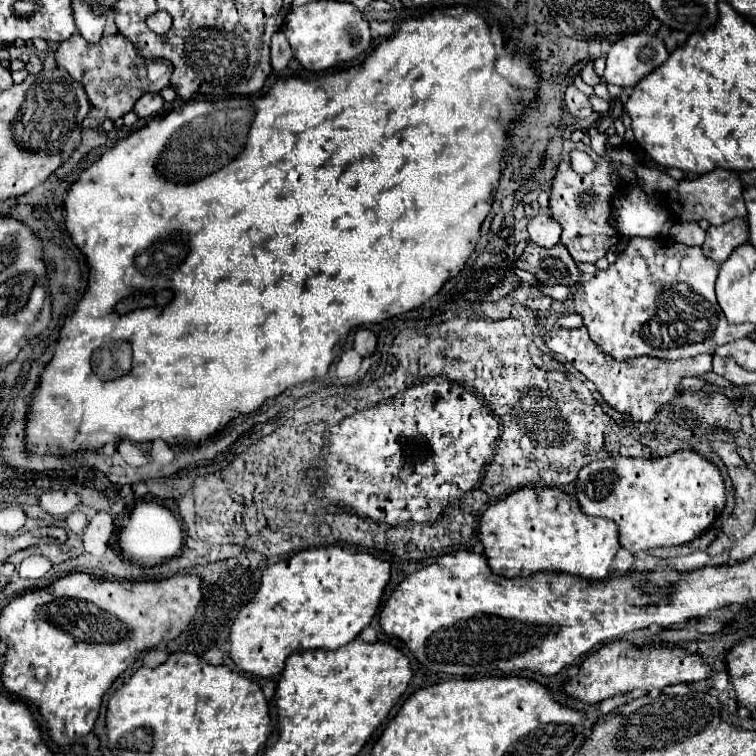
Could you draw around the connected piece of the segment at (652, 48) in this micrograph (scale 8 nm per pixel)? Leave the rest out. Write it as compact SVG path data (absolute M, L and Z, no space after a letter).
M630 34L622 36L612 44L604 78L608 84L616 86L634 86L638 80L648 76L654 68L664 64L668 58L668 50L658 36L650 34Z

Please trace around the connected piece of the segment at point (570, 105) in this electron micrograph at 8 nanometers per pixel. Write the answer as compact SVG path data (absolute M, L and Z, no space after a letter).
M570 84L566 88L564 102L566 102L566 108L568 108L568 112L572 116L576 116L576 118L588 118L588 116L592 116L590 98L586 94L582 94L574 84Z

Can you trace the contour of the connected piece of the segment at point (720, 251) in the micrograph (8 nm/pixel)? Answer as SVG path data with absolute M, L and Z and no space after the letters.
M734 218L722 226L710 226L706 230L706 240L702 244L702 252L722 264L730 252L748 240L748 224L742 218Z

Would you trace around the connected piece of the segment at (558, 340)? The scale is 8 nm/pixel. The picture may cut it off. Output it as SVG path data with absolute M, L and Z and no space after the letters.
M584 326L574 328L574 330L554 328L544 336L544 344L548 346L550 352L562 354L570 366L574 366L590 382L594 382L596 390L600 392L600 396L610 408L630 416L636 422L650 422L656 418L662 406L672 404L674 398L678 396L682 378L712 372L712 354L698 354L692 358L682 358L678 362L658 360L652 356L640 356L638 360L626 360L626 362L610 360L602 356L602 352L598 352L596 344L590 340Z

